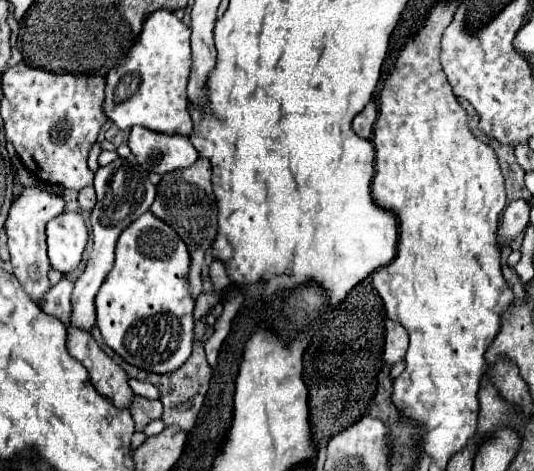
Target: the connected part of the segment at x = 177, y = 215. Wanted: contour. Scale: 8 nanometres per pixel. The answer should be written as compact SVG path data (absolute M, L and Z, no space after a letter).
M198 158L190 168L184 170L174 170L162 176L162 180L156 186L156 200L150 206L150 212L164 220L170 228L176 230L176 234L186 242L190 250L190 292L192 298L196 300L202 294L202 280L200 280L200 270L204 262L206 250L212 246L216 230L218 230L218 208L216 208L216 198L212 192L212 168L206 158Z

